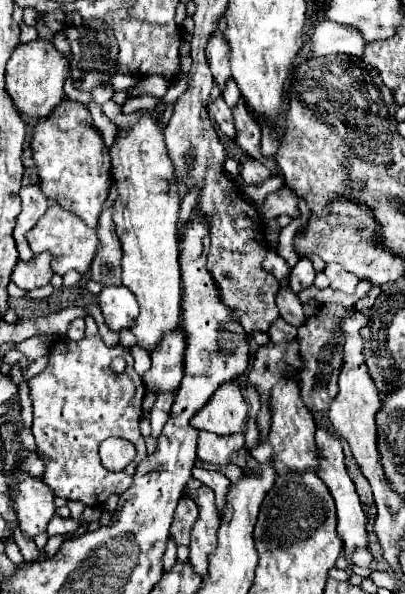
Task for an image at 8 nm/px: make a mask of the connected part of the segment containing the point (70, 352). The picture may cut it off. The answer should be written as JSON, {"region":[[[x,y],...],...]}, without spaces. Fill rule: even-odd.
{"region":[[[86,316],[86,338],[80,342],[62,338],[62,342],[56,342],[48,368],[30,378],[28,386],[34,406],[32,434],[36,438],[38,456],[46,462],[42,482],[46,482],[56,496],[80,500],[86,506],[100,506],[110,494],[128,490],[134,482],[136,466],[148,456],[140,434],[142,398],[146,388],[142,376],[134,370],[128,348],[120,344],[106,346],[94,318]],[[116,356],[124,356],[126,360],[126,370],[122,374],[116,374],[110,368],[110,362]],[[110,436],[126,438],[136,444],[138,456],[122,472],[110,472],[100,462],[98,446]]]}

